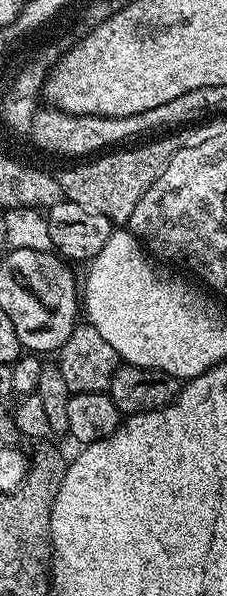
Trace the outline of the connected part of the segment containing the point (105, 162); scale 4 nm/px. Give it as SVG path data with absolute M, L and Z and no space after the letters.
M200 125L171 133L174 134L171 138L162 138L159 142L138 146L135 150L118 148L113 152L79 161L77 163L79 166L70 166L67 170L57 171L56 177L62 189L63 199L72 204L80 204L80 208L99 213L113 224L129 223L136 204L140 204L144 192L148 192L148 188L152 188L154 181L164 172L174 153L186 146L195 146L207 138L208 130Z

